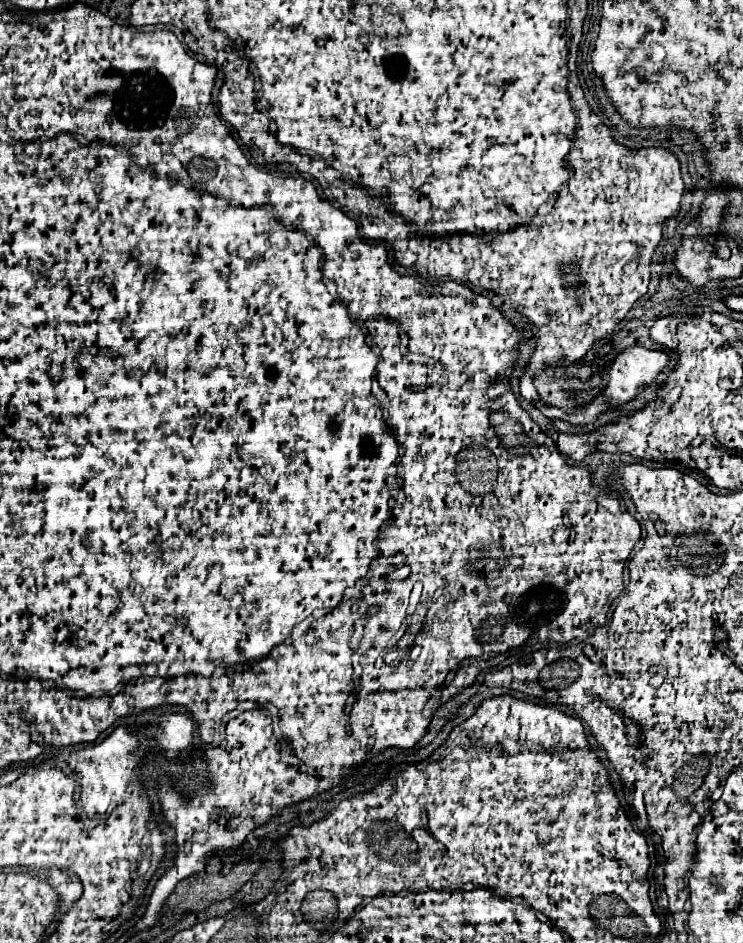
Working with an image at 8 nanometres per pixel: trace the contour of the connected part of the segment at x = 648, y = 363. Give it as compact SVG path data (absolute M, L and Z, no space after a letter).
M633 346L633 348L623 350L621 354L615 356L615 360L609 366L607 388L601 390L591 402L581 404L581 406L575 406L575 410L569 412L569 422L571 424L587 424L587 422L593 422L597 414L601 414L601 412L605 412L609 408L609 404L611 406L617 406L617 404L623 404L623 402L633 400L643 386L649 386L649 384L653 384L657 380L657 374L663 370L665 364L667 364L667 354L661 352L661 350L645 348L645 346Z

